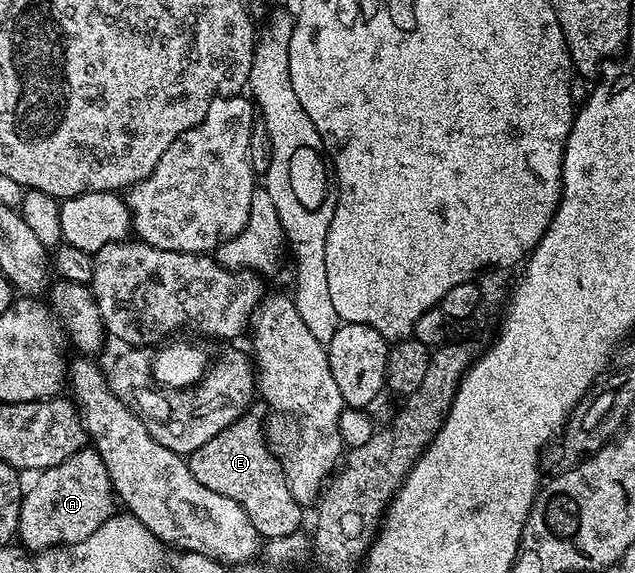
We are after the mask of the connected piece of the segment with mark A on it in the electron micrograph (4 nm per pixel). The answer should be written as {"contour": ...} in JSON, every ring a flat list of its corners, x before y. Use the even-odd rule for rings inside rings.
{"contour":[[94,448,77,451,69,460,42,471,36,478,39,479,24,493,17,535,28,551,85,540,116,513,117,495,111,486,111,474]]}

